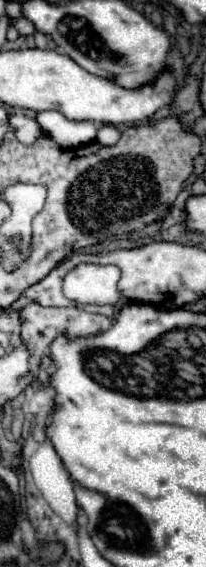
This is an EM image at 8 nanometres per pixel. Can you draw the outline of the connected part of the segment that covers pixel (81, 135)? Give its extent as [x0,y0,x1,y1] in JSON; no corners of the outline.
[37,111,95,147]

